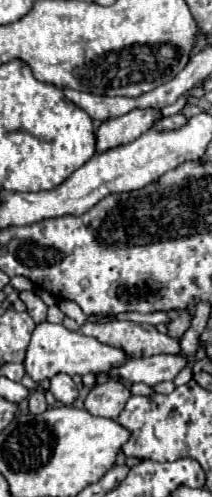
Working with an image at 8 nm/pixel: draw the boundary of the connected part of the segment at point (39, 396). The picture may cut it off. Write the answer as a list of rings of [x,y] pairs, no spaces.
[[[33,390],[33,392],[29,394],[29,410],[31,410],[33,414],[41,414],[41,412],[47,410],[47,402],[45,402],[45,394],[43,394],[43,392]]]

